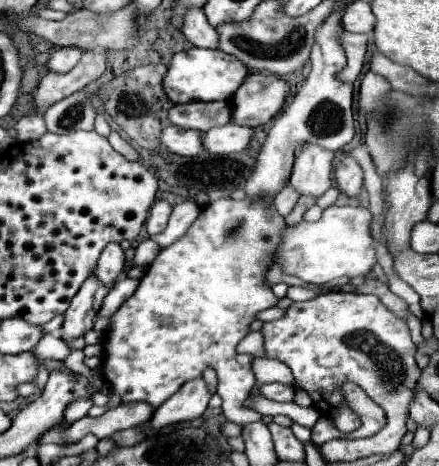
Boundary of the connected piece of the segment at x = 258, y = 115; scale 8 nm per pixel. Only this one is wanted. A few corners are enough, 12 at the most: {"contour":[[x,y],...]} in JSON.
{"contour":[[248,74],[232,96],[232,122],[256,128],[282,108],[288,84]]}

